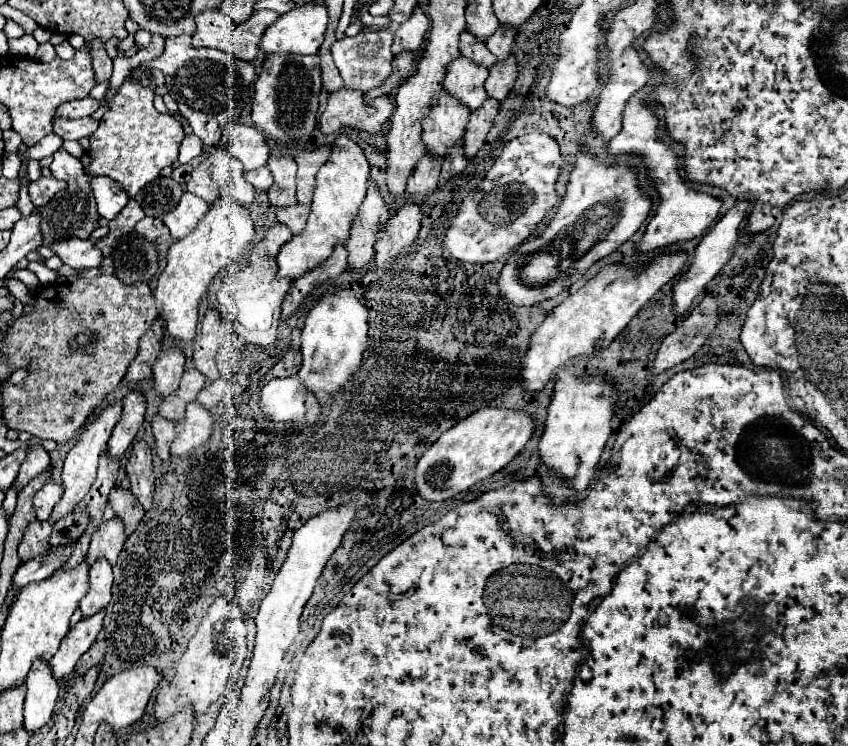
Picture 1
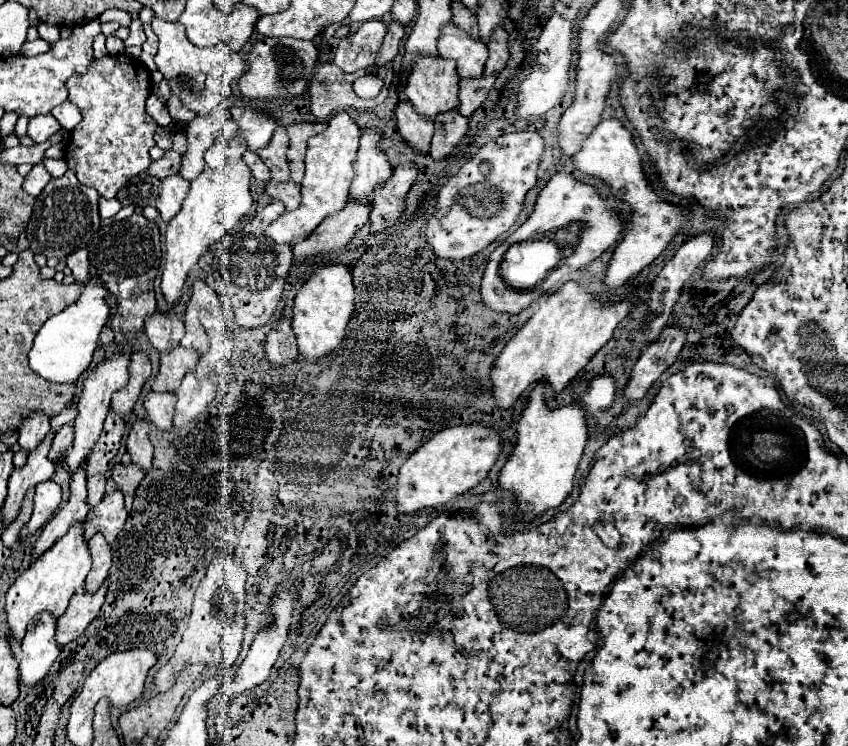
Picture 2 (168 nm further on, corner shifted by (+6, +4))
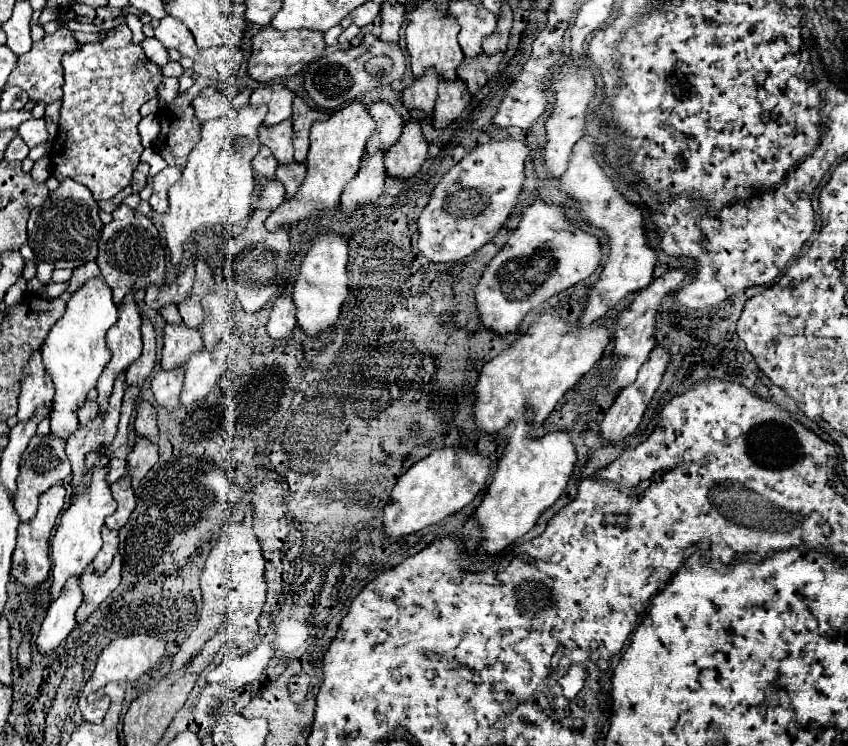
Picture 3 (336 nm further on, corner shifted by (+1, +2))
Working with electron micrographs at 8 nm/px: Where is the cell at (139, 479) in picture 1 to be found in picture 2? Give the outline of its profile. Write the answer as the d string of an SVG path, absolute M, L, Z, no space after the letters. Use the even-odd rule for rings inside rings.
M144 420L134 422L128 440L126 440L126 450L132 456L132 464L140 466L144 472L150 470L152 466L152 444L148 440L148 424Z

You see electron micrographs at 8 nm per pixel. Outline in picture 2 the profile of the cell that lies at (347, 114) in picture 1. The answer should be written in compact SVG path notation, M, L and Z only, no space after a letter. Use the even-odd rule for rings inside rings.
M322 62L314 68L314 76L310 80L310 100L312 100L312 114L316 120L326 120L338 110L348 110L354 108L356 112L366 112L378 104L382 104L388 96L388 88L392 82L392 72L388 68L380 70L382 78L386 80L382 92L376 98L362 100L354 94L352 84L356 78L362 76L358 74L344 74L334 62Z

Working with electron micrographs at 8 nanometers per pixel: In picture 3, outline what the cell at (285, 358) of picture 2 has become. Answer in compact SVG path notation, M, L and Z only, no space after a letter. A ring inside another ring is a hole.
M277 296L271 310L269 324L267 324L271 338L289 338L295 326L297 326L297 318L295 318L295 308L293 308L293 298Z

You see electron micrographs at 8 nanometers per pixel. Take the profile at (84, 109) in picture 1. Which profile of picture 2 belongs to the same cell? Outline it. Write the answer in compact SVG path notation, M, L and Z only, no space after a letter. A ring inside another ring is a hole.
M126 54L106 56L102 60L94 60L92 68L82 76L72 76L66 82L68 88L68 100L76 104L82 112L82 122L72 130L70 140L66 142L64 160L68 168L72 168L78 176L78 180L86 186L92 186L100 192L100 196L116 196L116 192L130 182L136 174L148 170L152 158L150 148L156 146L154 134L156 134L156 120L148 116L146 112L146 98L150 96L150 74L144 66L144 62L134 60Z

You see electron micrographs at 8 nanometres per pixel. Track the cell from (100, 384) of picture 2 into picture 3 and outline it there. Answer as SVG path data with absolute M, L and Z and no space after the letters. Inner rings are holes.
M133 294L125 296L125 300L121 300L119 304L119 310L121 310L121 316L117 324L107 332L111 360L107 362L105 370L101 372L97 380L97 392L99 392L97 402L99 402L101 412L105 412L107 408L107 400L111 396L117 374L127 370L141 356L141 332L139 332L141 314L139 314L135 296Z

